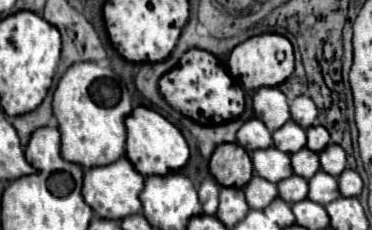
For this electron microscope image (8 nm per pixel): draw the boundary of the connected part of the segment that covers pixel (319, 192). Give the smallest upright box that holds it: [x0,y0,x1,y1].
[308,171,340,205]

